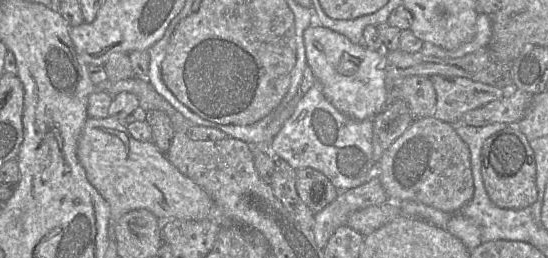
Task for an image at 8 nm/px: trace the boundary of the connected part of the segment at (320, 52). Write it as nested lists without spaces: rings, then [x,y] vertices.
[[[321,25],[306,28],[303,39],[307,65],[337,110],[358,121],[373,119],[381,112],[387,100],[386,52],[354,44],[344,35]]]

